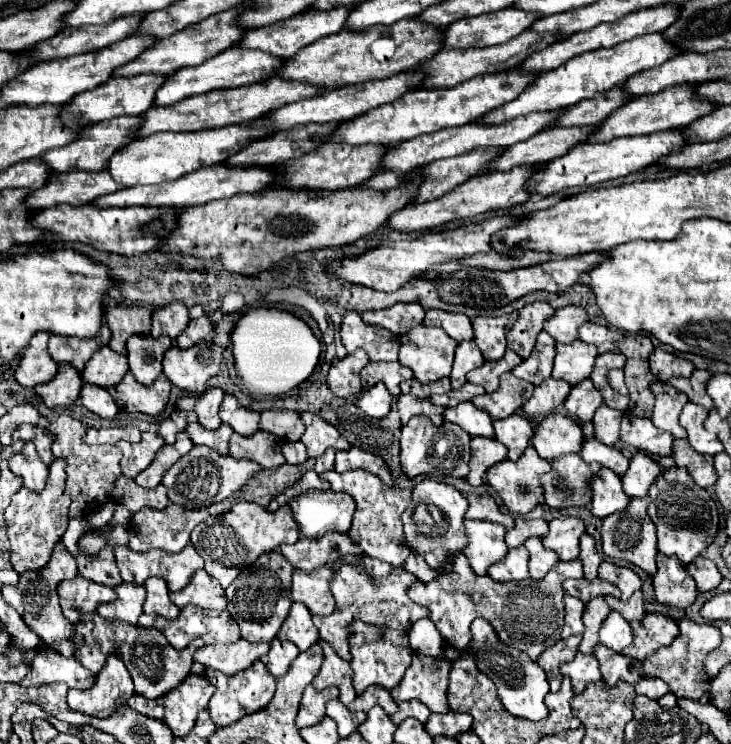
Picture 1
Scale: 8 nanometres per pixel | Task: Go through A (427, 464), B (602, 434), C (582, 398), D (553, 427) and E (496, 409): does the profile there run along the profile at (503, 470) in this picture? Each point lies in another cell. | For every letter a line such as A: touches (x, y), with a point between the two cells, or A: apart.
A: apart
B: apart
C: apart
D: touches (539, 455)
E: apart

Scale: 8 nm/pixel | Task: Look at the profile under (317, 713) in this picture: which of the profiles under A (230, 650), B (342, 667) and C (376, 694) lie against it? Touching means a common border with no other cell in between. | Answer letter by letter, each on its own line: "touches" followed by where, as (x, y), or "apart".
A: apart
B: touches (327, 687)
C: apart

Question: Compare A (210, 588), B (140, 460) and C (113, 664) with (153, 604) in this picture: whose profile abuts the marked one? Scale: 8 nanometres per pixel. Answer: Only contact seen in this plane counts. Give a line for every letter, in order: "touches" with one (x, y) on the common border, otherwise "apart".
A: touches (173, 602)
B: apart
C: apart

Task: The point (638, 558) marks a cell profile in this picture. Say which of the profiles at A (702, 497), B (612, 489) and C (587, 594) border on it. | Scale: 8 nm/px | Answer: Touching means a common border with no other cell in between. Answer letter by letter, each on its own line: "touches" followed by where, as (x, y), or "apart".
A: touches (653, 523)
B: touches (617, 511)
C: apart

